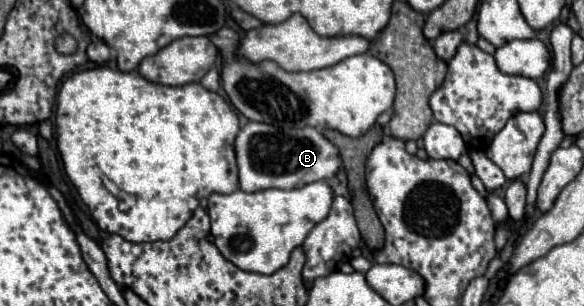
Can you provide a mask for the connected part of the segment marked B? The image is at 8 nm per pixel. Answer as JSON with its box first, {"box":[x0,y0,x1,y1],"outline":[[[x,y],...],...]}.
{"box":[234,122,342,192],"outline":[[[248,122],[238,132],[234,150],[242,192],[258,192],[266,188],[300,188],[310,182],[332,178],[342,164],[338,148],[316,128],[292,128],[284,132],[272,124]]]}

